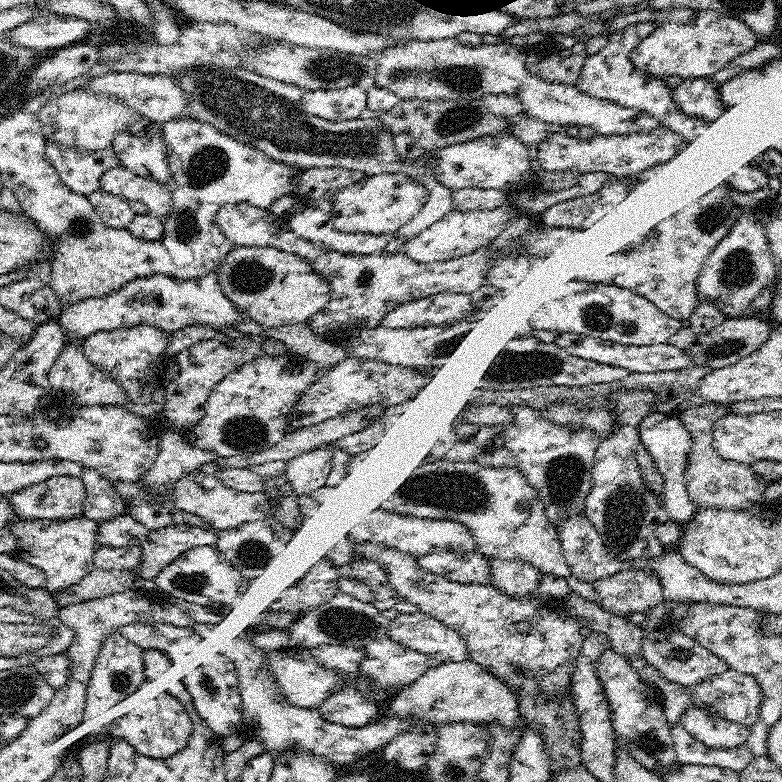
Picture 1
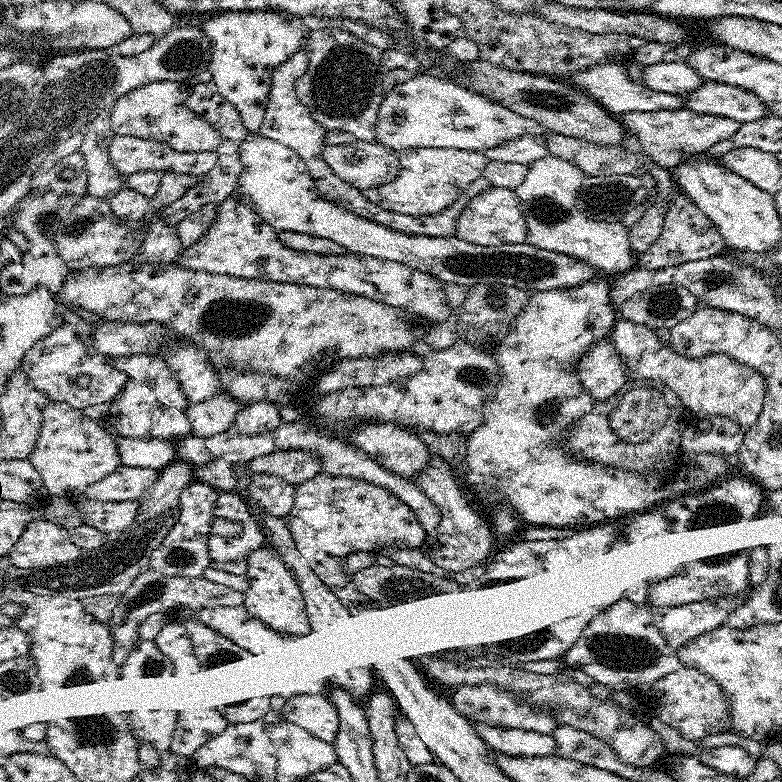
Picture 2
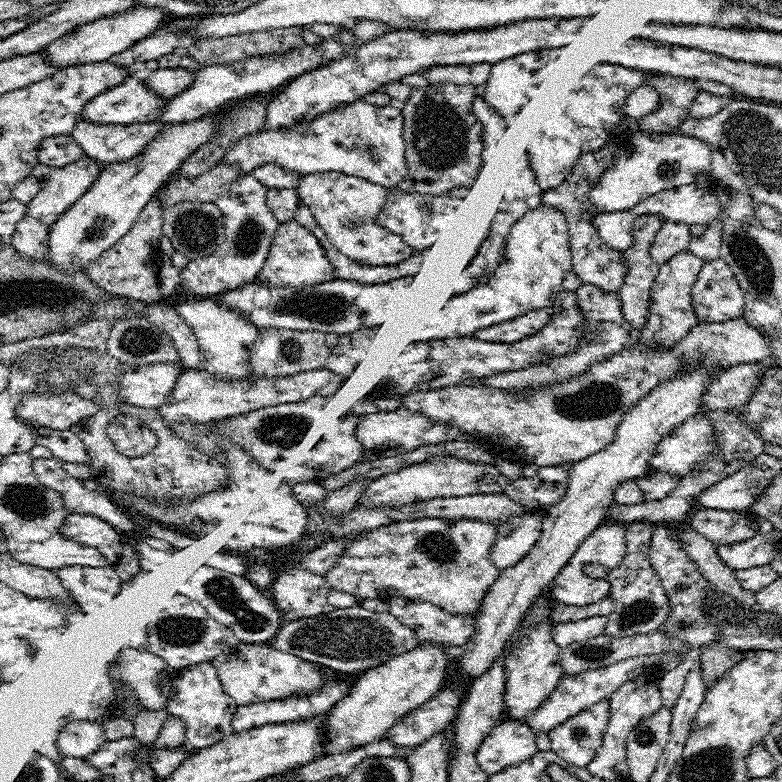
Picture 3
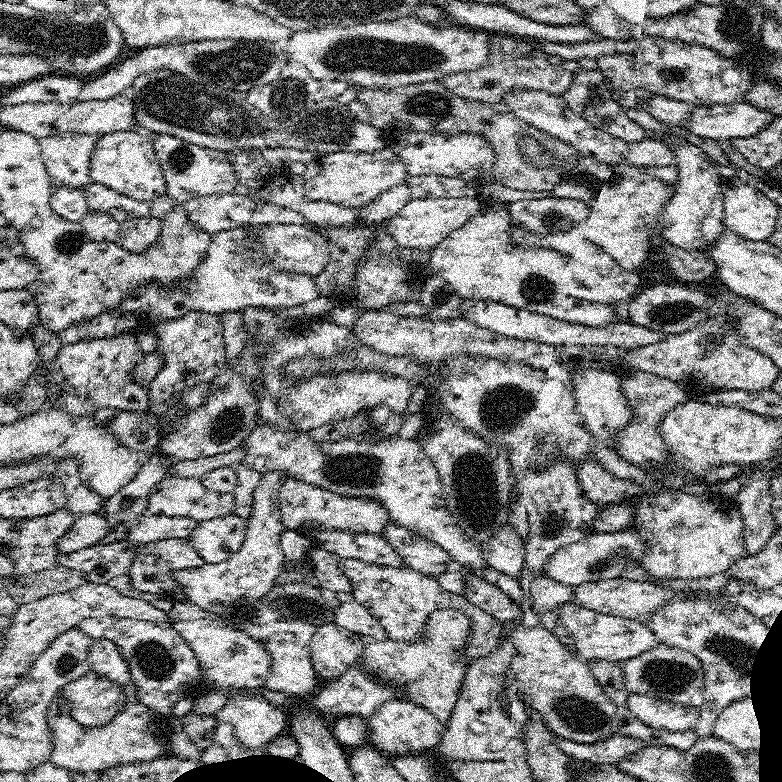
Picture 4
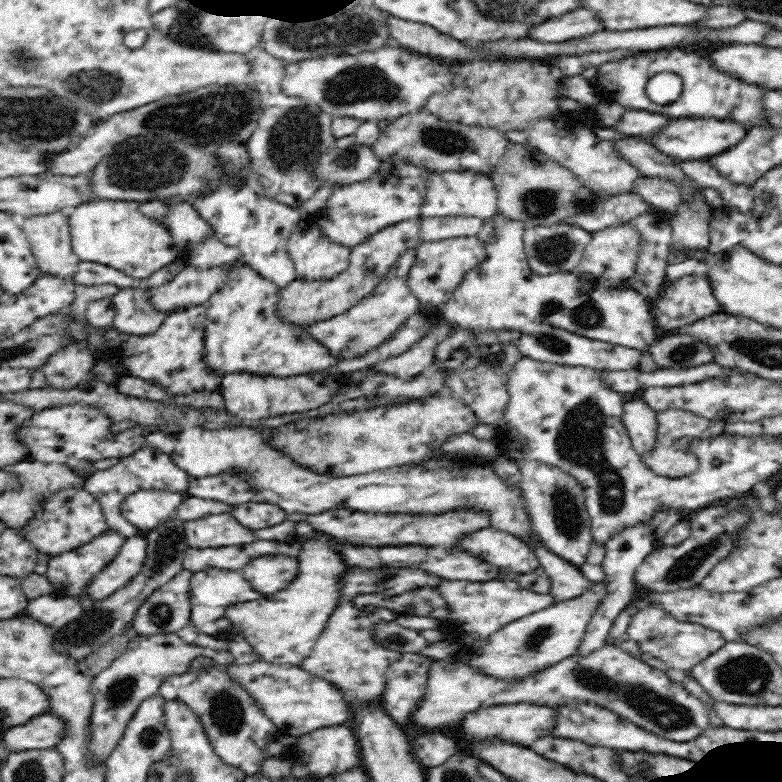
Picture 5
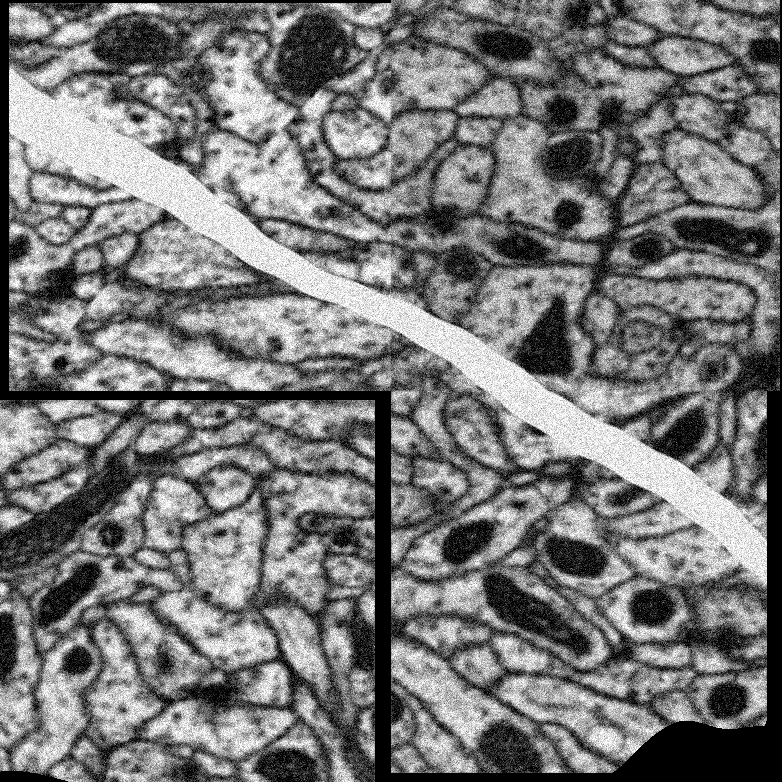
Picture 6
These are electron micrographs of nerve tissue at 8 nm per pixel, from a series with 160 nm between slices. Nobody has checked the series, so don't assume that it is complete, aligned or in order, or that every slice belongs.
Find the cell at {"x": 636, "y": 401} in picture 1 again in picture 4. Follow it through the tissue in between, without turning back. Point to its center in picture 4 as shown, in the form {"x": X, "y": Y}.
{"x": 561, "y": 514}

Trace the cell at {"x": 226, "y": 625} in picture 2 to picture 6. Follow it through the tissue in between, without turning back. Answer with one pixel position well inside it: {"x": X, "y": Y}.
{"x": 236, "y": 639}

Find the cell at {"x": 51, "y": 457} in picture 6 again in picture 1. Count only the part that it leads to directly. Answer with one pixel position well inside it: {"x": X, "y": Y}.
{"x": 62, "y": 550}

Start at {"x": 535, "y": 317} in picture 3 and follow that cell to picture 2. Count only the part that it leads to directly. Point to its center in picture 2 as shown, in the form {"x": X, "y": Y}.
{"x": 300, "y": 242}

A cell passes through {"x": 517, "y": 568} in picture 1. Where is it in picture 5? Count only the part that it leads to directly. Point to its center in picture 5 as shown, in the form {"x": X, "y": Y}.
{"x": 515, "y": 557}

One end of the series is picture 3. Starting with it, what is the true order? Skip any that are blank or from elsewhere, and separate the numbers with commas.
3, 2, 6, 5, 4, 1

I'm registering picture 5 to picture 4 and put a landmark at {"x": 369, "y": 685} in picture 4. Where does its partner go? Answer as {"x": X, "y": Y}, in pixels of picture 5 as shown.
{"x": 451, "y": 702}

